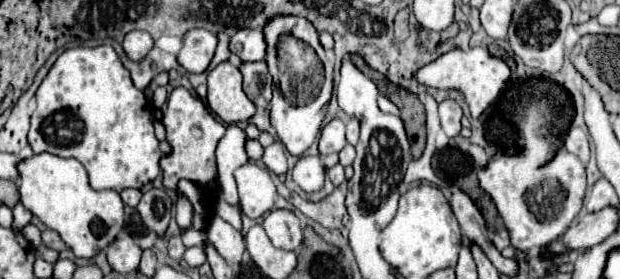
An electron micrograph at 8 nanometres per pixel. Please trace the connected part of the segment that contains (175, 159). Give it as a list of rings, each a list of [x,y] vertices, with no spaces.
[[[175,87],[167,99],[165,113],[161,123],[167,131],[167,141],[171,143],[173,151],[171,155],[161,159],[163,169],[163,183],[167,189],[177,189],[179,179],[189,179],[201,187],[207,189],[209,197],[215,197],[215,177],[217,177],[217,165],[215,165],[215,147],[219,139],[225,135],[227,127],[223,121],[219,121],[207,105],[187,91],[185,87]]]

